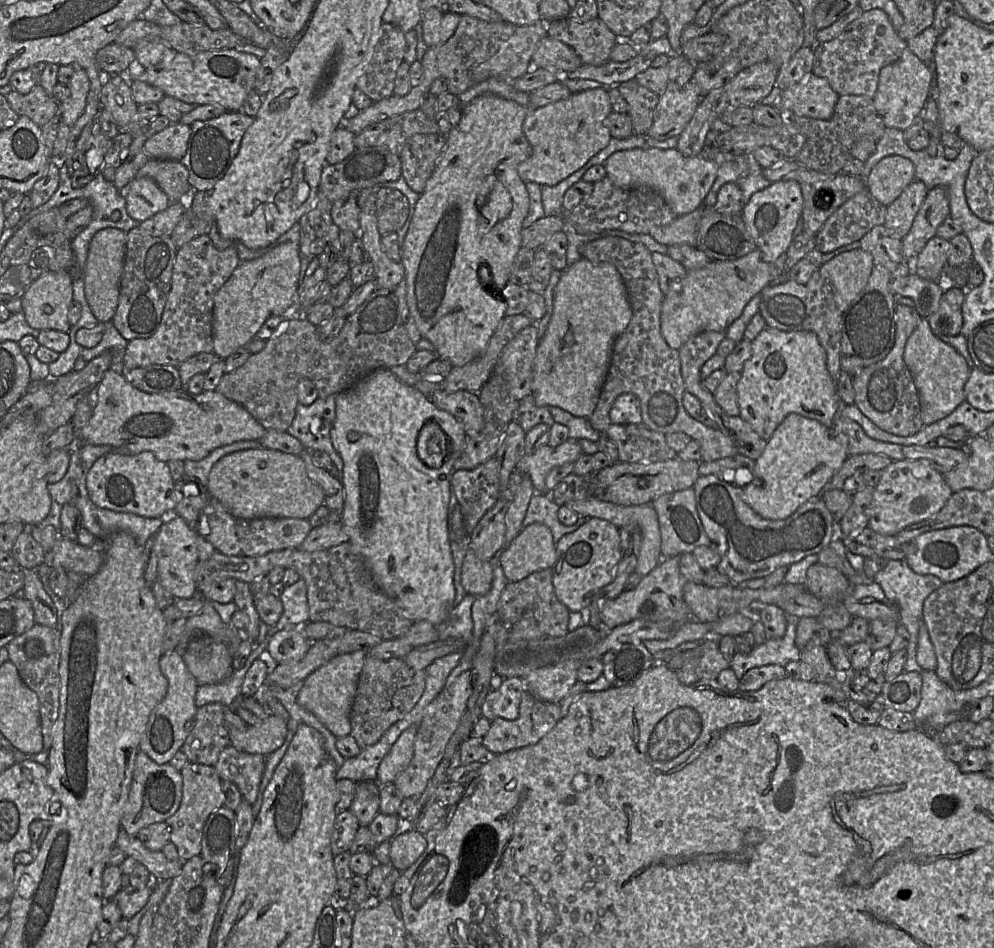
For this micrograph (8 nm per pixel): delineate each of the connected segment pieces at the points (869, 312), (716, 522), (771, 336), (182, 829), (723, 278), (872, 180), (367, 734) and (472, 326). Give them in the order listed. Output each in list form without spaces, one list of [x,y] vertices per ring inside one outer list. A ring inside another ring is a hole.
[[[874,265],[865,288],[843,313],[841,369],[851,377],[883,360],[895,343],[895,295],[890,289],[891,282],[887,269]]]
[[[715,475],[700,476],[693,486],[699,518],[707,536],[716,544],[720,556],[716,569],[726,575],[733,585],[766,578],[779,567],[789,567],[809,555],[818,554],[838,536],[838,524],[821,498],[812,497],[786,519],[769,520],[757,514],[743,500],[743,488],[729,484]]]
[[[768,326],[764,328],[752,341],[752,354],[744,364],[737,385],[737,394],[740,417],[766,441],[791,413],[817,420],[831,429],[834,415],[839,407],[836,383],[827,369],[827,353],[818,336],[811,331],[782,331]]]
[[[188,761],[180,772],[183,779],[181,803],[165,823],[170,828],[170,842],[177,847],[179,858],[188,861],[200,855],[203,827],[209,815],[224,806],[225,795],[221,788],[221,778],[214,766]]]
[[[756,249],[736,260],[711,260],[703,268],[688,271],[686,277],[681,282],[674,282],[672,290],[664,296],[660,316],[664,340],[672,349],[678,351],[691,337],[701,332],[726,331],[740,317],[753,296],[781,275],[786,275],[785,262],[786,254],[781,255],[774,263],[765,262],[760,250]]]
[[[891,155],[882,158],[865,180],[865,188],[882,205],[889,206],[915,180],[915,166],[907,158]]]
[[[367,654],[350,712],[350,735],[356,740],[361,749],[376,744],[389,727],[412,710],[425,690],[425,677],[425,670],[414,669],[408,666],[403,659],[381,660]]]
[[[484,94],[476,97],[467,105],[463,105],[461,110],[461,119],[457,126],[446,136],[443,153],[415,205],[404,243],[400,249],[400,263],[404,267],[404,278],[407,286],[406,300],[410,314],[421,337],[429,340],[434,346],[436,357],[449,361],[453,367],[464,366],[479,357],[485,350],[499,323],[505,317],[507,304],[501,292],[509,282],[514,259],[521,248],[521,231],[524,229],[522,223],[529,211],[529,196],[525,182],[519,176],[518,166],[527,160],[532,152],[531,145],[522,130],[523,122],[531,110],[530,107],[524,107],[494,94]],[[482,265],[487,265],[490,269],[491,277],[487,284],[483,284],[479,278],[479,269]]]

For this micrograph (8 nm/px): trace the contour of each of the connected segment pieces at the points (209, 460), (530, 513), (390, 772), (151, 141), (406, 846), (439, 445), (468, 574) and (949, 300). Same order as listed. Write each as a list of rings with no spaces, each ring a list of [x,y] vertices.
[[[242,440],[214,449],[199,461],[184,460],[184,471],[188,477],[195,477],[201,485],[207,487],[212,467],[224,456],[236,451],[260,449],[262,445],[255,440]]]
[[[535,493],[529,502],[523,527],[532,523],[541,523],[547,526],[553,535],[555,546],[557,542],[566,534],[576,531],[582,526],[588,518],[579,516],[578,520],[573,525],[564,525],[558,519],[558,505],[550,496],[550,493],[540,494]]]
[[[412,725],[403,731],[382,759],[377,770],[377,782],[380,785],[394,782],[409,765],[413,758],[417,730],[418,726]]]
[[[171,123],[146,139],[144,151],[149,158],[180,161],[187,152],[190,135],[190,125]]]
[[[404,827],[390,841],[390,864],[402,872],[408,869],[422,855],[427,840],[422,833]]]
[[[435,422],[426,423],[417,437],[417,455],[428,467],[441,467],[447,457],[447,436]]]
[[[468,549],[461,572],[461,584],[466,593],[472,596],[484,596],[490,591],[492,582],[492,564],[481,561],[471,549]]]
[[[951,287],[943,292],[938,310],[927,318],[936,337],[960,334],[963,325],[962,304],[967,289]]]

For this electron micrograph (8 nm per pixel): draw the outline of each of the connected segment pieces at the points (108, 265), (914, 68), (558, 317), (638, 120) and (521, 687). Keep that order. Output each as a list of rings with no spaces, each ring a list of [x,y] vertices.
[[[117,228],[98,231],[90,242],[84,269],[84,290],[92,313],[101,323],[112,321],[117,309],[126,247],[127,233]]]
[[[908,47],[904,49],[897,61],[881,69],[873,101],[885,127],[904,131],[913,124],[918,116],[922,115],[929,96],[931,79],[932,74],[927,65]]]
[[[583,257],[567,266],[554,289],[552,316],[536,349],[531,391],[535,404],[539,407],[556,406],[575,416],[589,418],[608,373],[613,344],[631,318],[627,289],[615,266],[608,262],[590,262]]]
[[[635,79],[620,83],[617,89],[628,104],[627,114],[632,120],[633,135],[647,135],[659,96]]]
[[[495,677],[493,689],[489,692],[483,703],[482,716],[489,721],[493,721],[496,718],[517,719],[520,703],[525,691],[527,690],[522,678],[502,679]]]

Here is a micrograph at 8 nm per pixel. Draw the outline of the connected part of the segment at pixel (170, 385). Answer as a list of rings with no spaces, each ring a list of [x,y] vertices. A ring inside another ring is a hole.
[[[120,365],[120,374],[135,388],[150,394],[168,393],[183,389],[177,367],[171,365],[150,365],[128,368]]]

